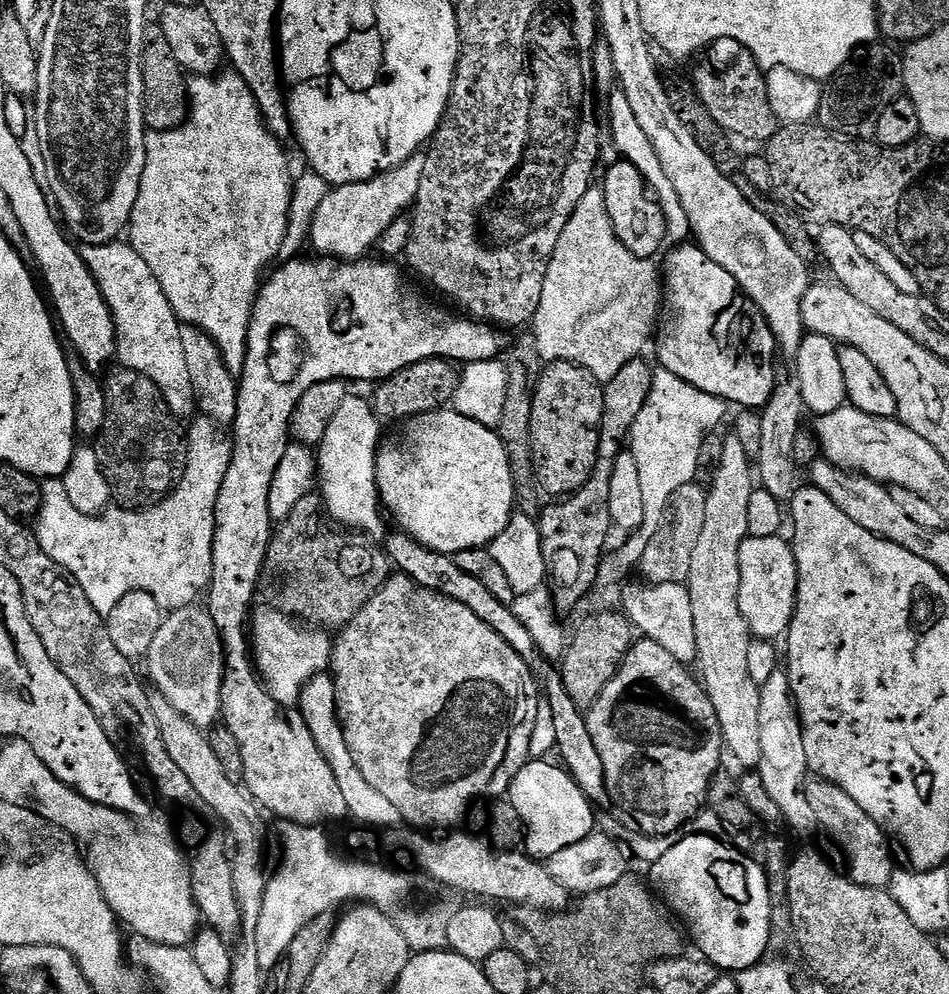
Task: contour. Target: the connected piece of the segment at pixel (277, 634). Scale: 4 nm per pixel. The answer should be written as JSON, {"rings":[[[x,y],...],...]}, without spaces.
{"rings":[[[261,603],[253,607],[250,639],[260,683],[283,708],[295,709],[306,682],[320,672],[328,672],[332,663],[334,640],[327,631],[313,630],[293,617],[282,614],[277,608],[271,608],[269,604]]]}

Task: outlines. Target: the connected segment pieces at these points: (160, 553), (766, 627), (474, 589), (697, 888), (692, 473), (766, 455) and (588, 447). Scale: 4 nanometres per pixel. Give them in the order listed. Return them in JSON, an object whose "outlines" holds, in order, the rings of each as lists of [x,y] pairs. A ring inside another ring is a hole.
{"outlines":[[[[197,415],[190,423],[186,430],[188,452],[183,476],[171,495],[154,507],[135,510],[110,506],[99,516],[86,516],[74,510],[63,479],[43,481],[40,515],[34,520],[36,540],[40,549],[83,590],[99,616],[108,617],[132,591],[147,591],[166,612],[188,608],[197,603],[196,598],[205,593],[212,580],[218,493],[232,461],[232,445],[227,433],[219,429],[219,423],[208,416]]],[[[783,535],[770,538],[749,536],[736,555],[736,569],[740,571],[740,617],[755,639],[779,641],[779,636],[781,639],[790,626],[798,594],[798,566],[791,543]]],[[[396,530],[393,533],[388,544],[386,543],[386,551],[391,567],[399,575],[409,576],[414,582],[418,582],[418,586],[426,586],[426,590],[434,590],[446,598],[454,598],[454,602],[462,602],[462,606],[466,606],[472,613],[478,614],[478,618],[482,618],[482,622],[486,622],[486,626],[490,626],[490,630],[494,630],[494,634],[498,634],[498,638],[505,640],[526,661],[528,667],[538,677],[539,683],[542,685],[543,699],[548,702],[554,716],[557,739],[554,752],[556,756],[560,755],[558,757],[559,763],[572,775],[574,782],[584,791],[584,797],[589,802],[596,806],[602,802],[605,803],[608,800],[608,791],[604,785],[602,758],[598,758],[598,750],[594,747],[594,740],[590,738],[585,713],[576,705],[574,698],[570,698],[570,694],[566,694],[566,686],[564,679],[560,676],[559,667],[553,666],[539,652],[529,631],[515,617],[513,605],[498,602],[498,598],[494,598],[494,594],[490,594],[490,590],[486,590],[486,586],[482,586],[482,582],[470,578],[470,574],[466,574],[463,570],[458,570],[453,557],[422,546],[417,540],[407,536],[405,532]]],[[[754,862],[754,870],[742,870],[742,874],[718,874],[718,882],[690,882],[686,888],[670,888],[674,898],[673,913],[682,921],[687,935],[700,947],[699,955],[725,973],[739,974],[765,959],[764,951],[774,939],[771,930],[772,906],[768,875],[763,866]]],[[[662,367],[653,371],[652,389],[646,398],[646,406],[642,406],[642,414],[638,414],[634,422],[630,437],[630,451],[638,462],[648,518],[652,518],[655,512],[656,515],[663,513],[678,486],[686,486],[697,479],[696,471],[702,467],[700,445],[706,439],[704,431],[718,427],[728,410],[729,405],[723,400],[698,390],[690,382],[678,378],[678,374],[670,374],[670,370]]],[[[794,378],[777,379],[776,388],[760,412],[762,418],[762,446],[754,454],[754,472],[759,487],[764,488],[775,500],[791,501],[797,495],[796,488],[796,435],[800,423],[806,417],[802,390]]],[[[554,360],[543,365],[533,396],[530,446],[539,487],[552,498],[563,498],[584,487],[598,454],[604,409],[604,384],[577,364]]]]}

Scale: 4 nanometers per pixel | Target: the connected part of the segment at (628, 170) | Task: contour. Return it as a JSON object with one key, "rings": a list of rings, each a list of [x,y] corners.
{"rings":[[[617,159],[617,164],[608,168],[604,176],[602,187],[604,189],[604,201],[606,210],[610,216],[610,222],[614,228],[614,234],[638,258],[652,260],[660,252],[660,247],[666,244],[668,231],[666,230],[666,218],[662,214],[659,204],[650,195],[650,189],[644,182],[644,175],[629,160]]]}

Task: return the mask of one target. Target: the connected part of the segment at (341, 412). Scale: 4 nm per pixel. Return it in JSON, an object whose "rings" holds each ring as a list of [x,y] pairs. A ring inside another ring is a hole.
{"rings":[[[350,394],[338,406],[338,414],[334,414],[334,422],[330,422],[330,430],[326,430],[326,438],[322,438],[315,453],[318,492],[328,515],[337,525],[369,538],[376,538],[382,532],[382,505],[376,489],[376,449],[382,440],[379,426],[371,403],[365,397],[363,400]]]}

